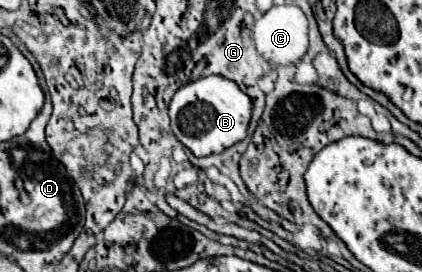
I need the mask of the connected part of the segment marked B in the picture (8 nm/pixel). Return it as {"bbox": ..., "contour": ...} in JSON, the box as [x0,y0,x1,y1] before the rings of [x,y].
{"bbox":[170,76,252,158],"contour":[[[206,76],[182,86],[170,106],[170,128],[174,136],[198,158],[220,154],[226,148],[246,138],[248,122],[252,116],[250,98],[236,86],[236,82],[222,76]]]}

